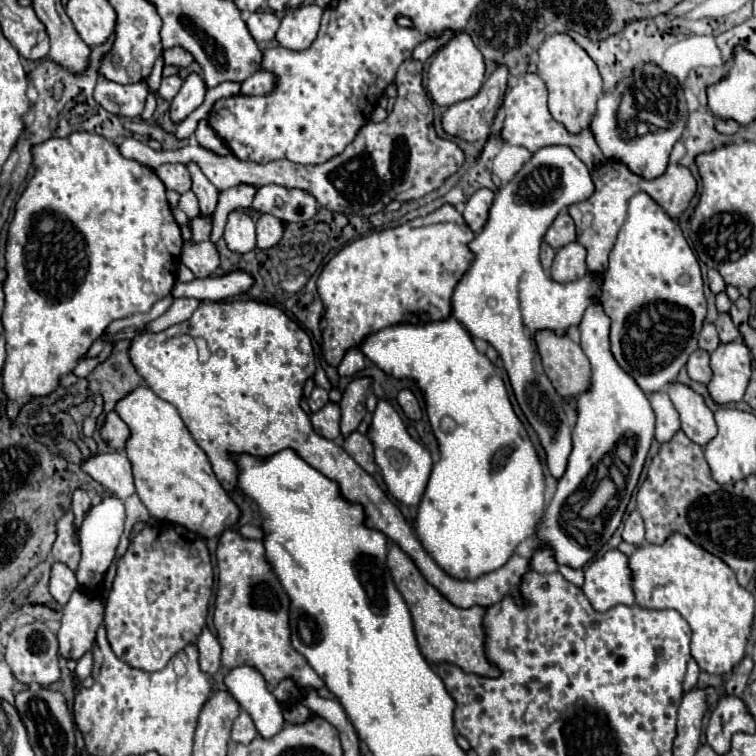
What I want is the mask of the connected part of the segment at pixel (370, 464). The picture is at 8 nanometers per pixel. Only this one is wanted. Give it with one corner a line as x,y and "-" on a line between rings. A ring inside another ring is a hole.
354,432
350,434
342,448
358,462
360,468
364,468
368,474
374,474
376,472
376,462
374,462
374,450
372,450
372,444
368,440
368,436
360,434
360,432

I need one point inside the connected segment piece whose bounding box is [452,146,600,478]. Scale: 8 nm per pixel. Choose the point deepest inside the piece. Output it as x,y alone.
504,297

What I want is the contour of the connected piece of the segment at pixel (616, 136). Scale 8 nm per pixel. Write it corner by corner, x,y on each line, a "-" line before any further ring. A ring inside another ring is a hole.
660,72
656,74
656,82
658,82
656,88
646,86
652,90
644,92
646,94
644,104
636,102
636,114
632,114
626,124
618,118
624,90
626,90
624,84
620,84
614,92
604,94
598,100
598,110
596,110
592,124
590,124
596,144
600,146
604,156
610,160
624,162
632,170
632,174
642,176
642,178
658,178
660,174
664,174
664,170
668,166
670,152
672,152
674,144
680,140
680,136
686,128
686,120
688,120
688,108
686,108
682,88
674,80
664,78
-
660,86
664,86
668,90
662,92

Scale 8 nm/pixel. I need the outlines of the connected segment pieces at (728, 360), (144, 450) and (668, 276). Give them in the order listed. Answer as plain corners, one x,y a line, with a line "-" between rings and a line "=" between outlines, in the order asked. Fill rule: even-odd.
742,340
720,344
712,352
710,368
714,376
706,388
716,404
732,404
742,400
750,380
750,362
750,350
=
140,386
116,404
116,412
130,426
132,436
126,444
126,454
132,462
136,494
140,496
142,504
148,508
148,512
152,516
156,516
158,520
168,520
168,522
174,522
174,524
182,524
188,530
192,530
192,532
196,532
204,538
216,538
224,530
238,524
240,508
232,502
232,498
220,486
218,478
214,476
214,470
212,470
212,464
210,464
206,452
194,442
192,434
188,432
188,428
184,426
184,422
178,414
178,410
170,402
158,398
148,386
=
640,192
628,202
628,218
618,232
618,240
610,252
610,266
602,280
602,294
598,300
612,320
610,350
620,368
630,374
646,392
660,392
674,382
688,356
698,348
698,334
706,318
706,298
702,292
700,266
682,236
676,220
672,220
648,194

